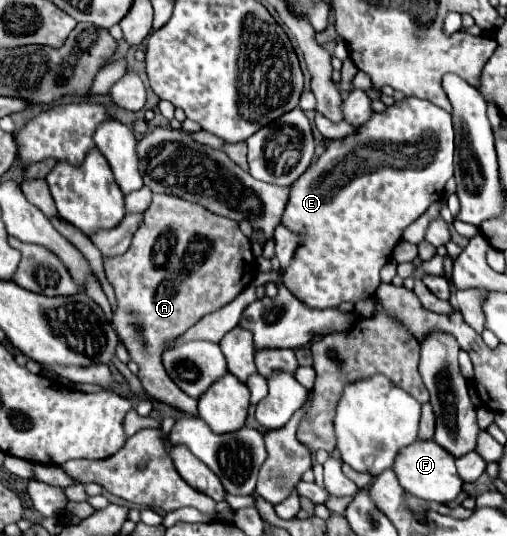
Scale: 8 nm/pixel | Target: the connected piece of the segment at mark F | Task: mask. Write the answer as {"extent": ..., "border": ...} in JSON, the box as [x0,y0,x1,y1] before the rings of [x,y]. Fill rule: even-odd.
{"extent":[393,440,463,504],"border":[[[417,440],[417,442],[401,448],[397,454],[397,460],[393,464],[393,470],[399,478],[399,484],[409,494],[413,494],[421,500],[427,500],[427,502],[447,504],[447,502],[453,502],[463,490],[453,456],[447,450],[441,450],[441,446],[437,446],[437,442],[433,442],[433,440]]]}

